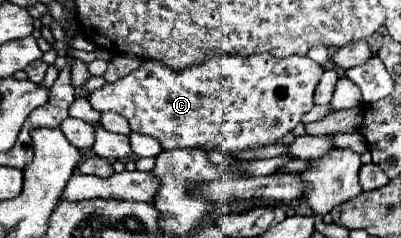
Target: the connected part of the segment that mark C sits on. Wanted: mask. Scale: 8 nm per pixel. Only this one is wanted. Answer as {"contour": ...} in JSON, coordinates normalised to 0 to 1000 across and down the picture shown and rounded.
{"contour":[[[526,227],[511,261],[466,277],[456,294],[431,294],[397,252],[362,252],[342,294],[312,328],[262,353],[227,387],[227,445],[247,471],[277,462],[312,487],[327,546],[342,563],[382,571],[401,597],[406,630],[436,622],[546,622],[551,639],[606,639],[641,630],[691,605],[716,555],[726,555],[751,496],[786,445],[781,387],[805,319],[805,277],[786,269],[776,244],[681,244],[671,227],[631,235],[576,235],[576,227]]]}

